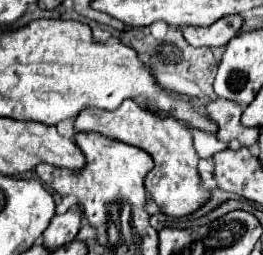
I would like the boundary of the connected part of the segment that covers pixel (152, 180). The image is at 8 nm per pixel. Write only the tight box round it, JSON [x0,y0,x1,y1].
[74,99,210,217]

